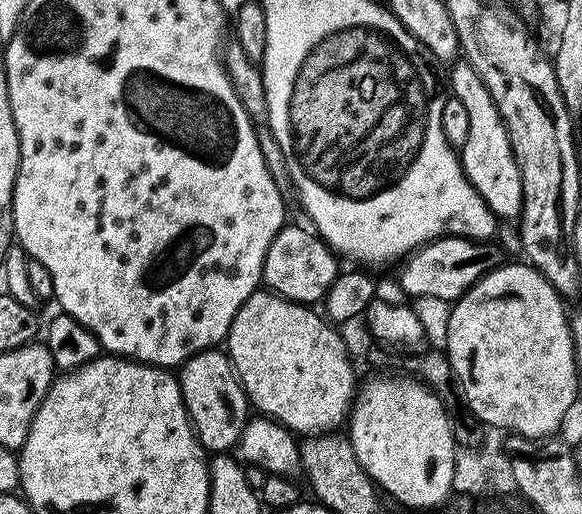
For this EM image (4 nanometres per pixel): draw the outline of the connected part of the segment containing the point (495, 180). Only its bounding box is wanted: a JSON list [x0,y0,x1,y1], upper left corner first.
[449,64,523,219]

